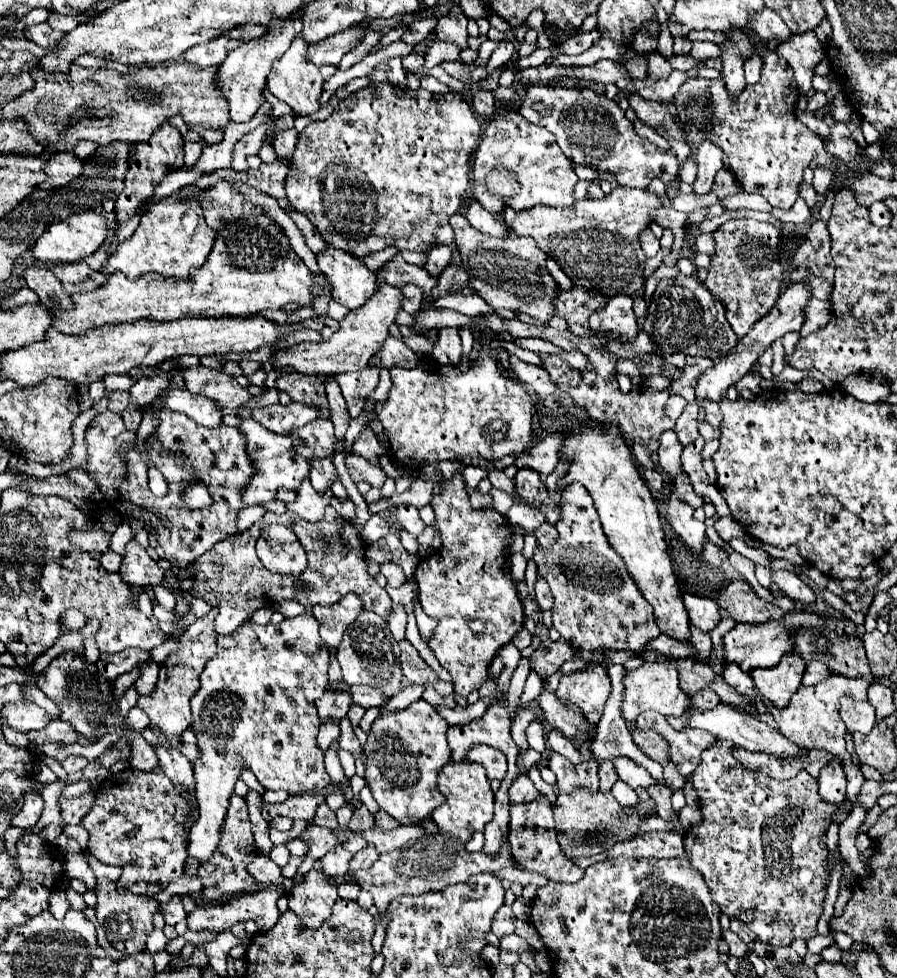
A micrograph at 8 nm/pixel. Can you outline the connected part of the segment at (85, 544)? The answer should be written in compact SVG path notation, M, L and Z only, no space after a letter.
M100 529L70 531L70 541L84 551L102 551L102 553L106 553L110 549L110 539Z

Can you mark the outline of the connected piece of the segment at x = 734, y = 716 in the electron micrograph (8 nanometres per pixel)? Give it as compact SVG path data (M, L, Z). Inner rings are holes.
M720 703L714 709L706 711L706 713L692 713L688 727L696 727L696 729L704 729L708 733L712 733L716 739L728 739L734 745L740 745L748 751L760 751L760 753L770 753L770 755L782 755L784 759L788 759L790 755L798 755L798 751L808 751L806 747L798 747L796 743L790 743L786 737L782 737L774 727L770 727L764 721L758 721L750 715L744 715L736 709L732 709L732 705Z

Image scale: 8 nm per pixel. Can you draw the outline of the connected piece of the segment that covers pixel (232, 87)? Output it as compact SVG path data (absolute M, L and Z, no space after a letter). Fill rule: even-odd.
M294 11L288 17L272 17L266 33L262 37L248 41L248 45L242 43L238 49L230 51L230 55L218 69L218 85L230 103L232 121L244 123L254 117L254 113L262 105L262 99L264 99L262 91L266 89L266 79L272 71L272 63L284 55L284 51L290 47L292 39L296 35L300 35L300 31L302 31L302 13L300 11Z

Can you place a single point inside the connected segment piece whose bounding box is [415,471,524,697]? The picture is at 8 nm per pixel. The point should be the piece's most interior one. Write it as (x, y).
(465, 580)

